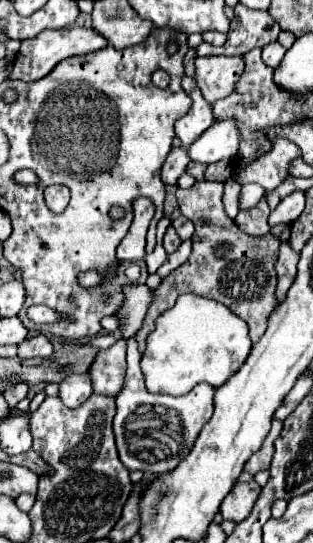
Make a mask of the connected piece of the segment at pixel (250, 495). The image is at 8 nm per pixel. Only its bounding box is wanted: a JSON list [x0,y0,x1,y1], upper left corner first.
[220,480,260,522]

